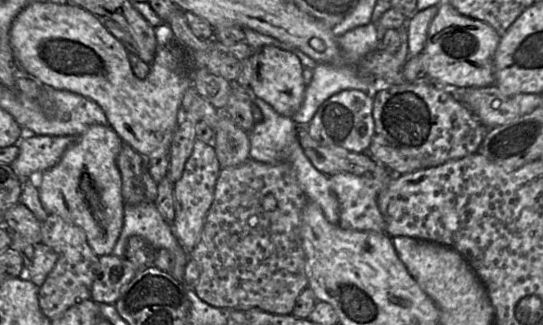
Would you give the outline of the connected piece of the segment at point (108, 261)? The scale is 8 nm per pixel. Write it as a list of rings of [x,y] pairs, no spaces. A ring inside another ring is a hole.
[[[100,256],[98,273],[91,288],[91,300],[97,304],[114,304],[121,290],[139,272],[140,269],[124,256]]]

